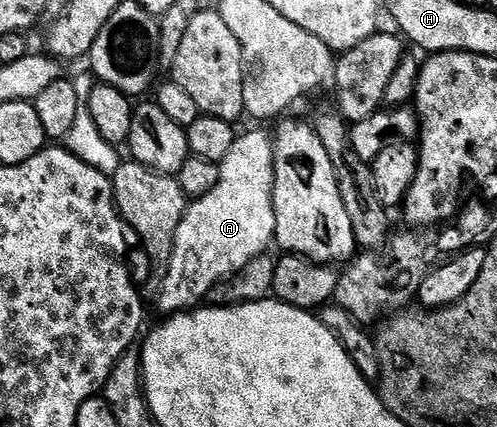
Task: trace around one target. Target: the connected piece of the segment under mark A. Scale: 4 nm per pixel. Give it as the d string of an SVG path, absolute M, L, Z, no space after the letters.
M249 130L235 140L231 152L219 164L219 180L207 196L188 203L175 232L173 253L167 259L169 267L165 270L165 279L161 282L161 291L157 294L157 306L162 315L180 314L192 310L202 300L208 299L214 286L230 279L238 270L242 270L251 260L266 253L275 239L275 212L273 211L273 152L275 142L261 130Z

